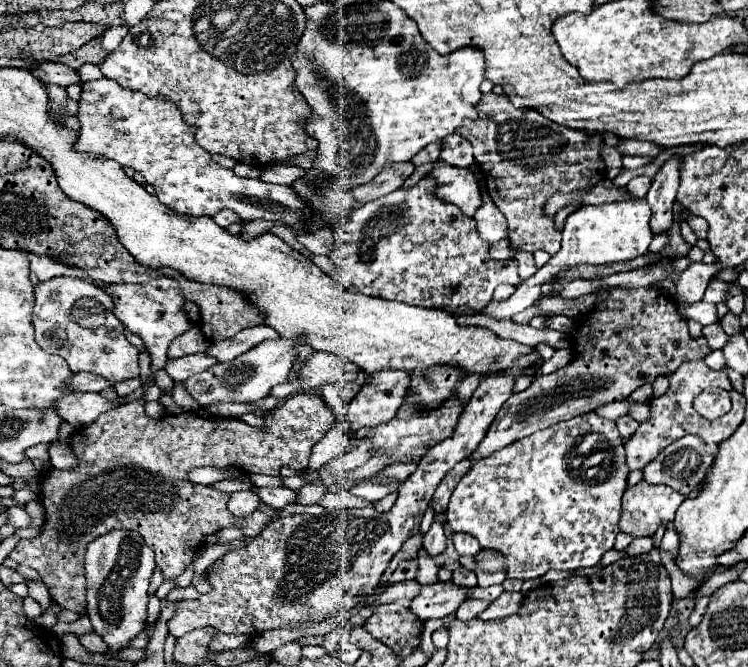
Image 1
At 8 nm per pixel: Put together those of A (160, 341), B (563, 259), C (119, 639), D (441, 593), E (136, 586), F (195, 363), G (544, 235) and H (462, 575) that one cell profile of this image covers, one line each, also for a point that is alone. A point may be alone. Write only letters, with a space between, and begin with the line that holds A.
A
B
C E
D
F
G
H

